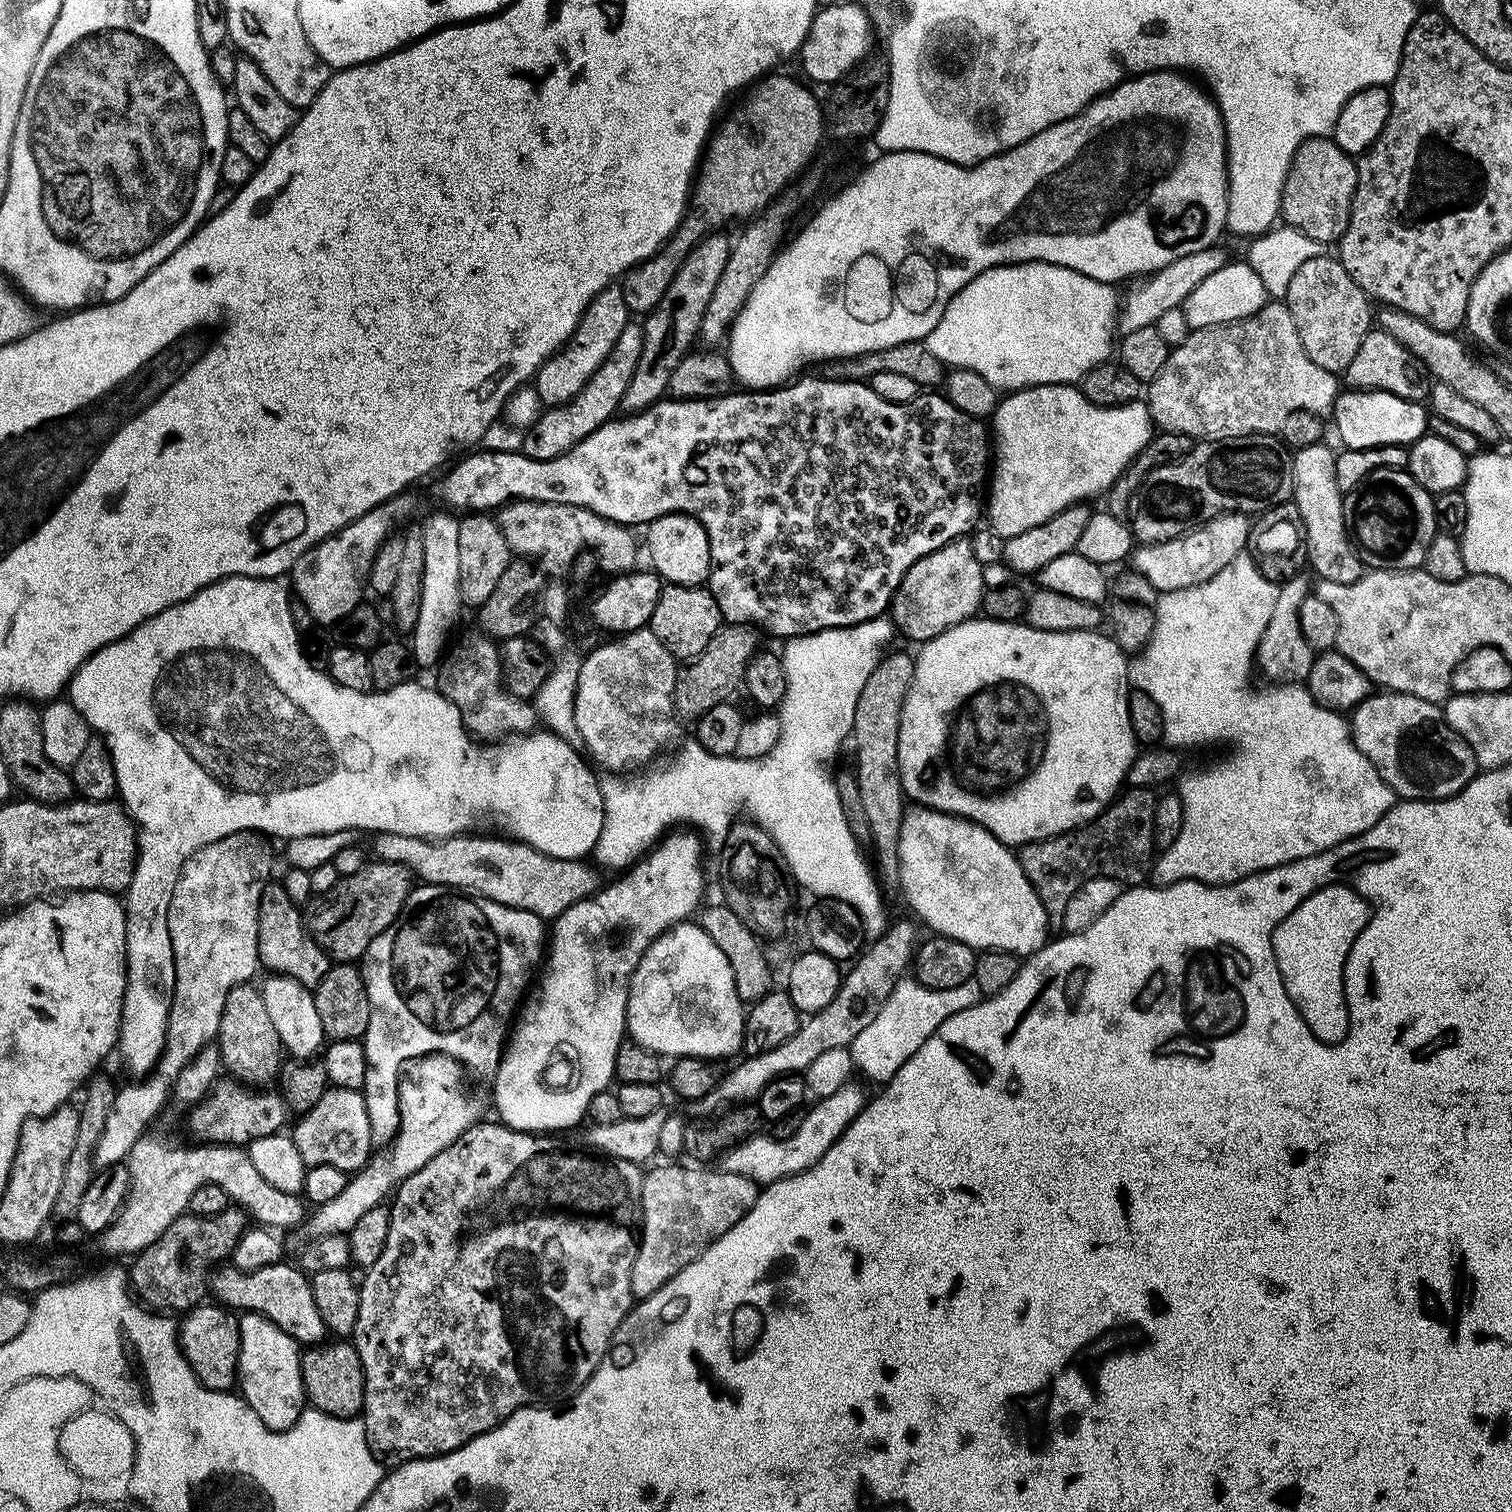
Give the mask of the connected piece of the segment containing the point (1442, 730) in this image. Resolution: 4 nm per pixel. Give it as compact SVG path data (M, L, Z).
M1380 690L1371 693L1351 711L1349 728L1358 750L1378 770L1399 799L1447 800L1462 791L1478 774L1479 764L1464 739L1445 722L1443 709L1410 694Z

